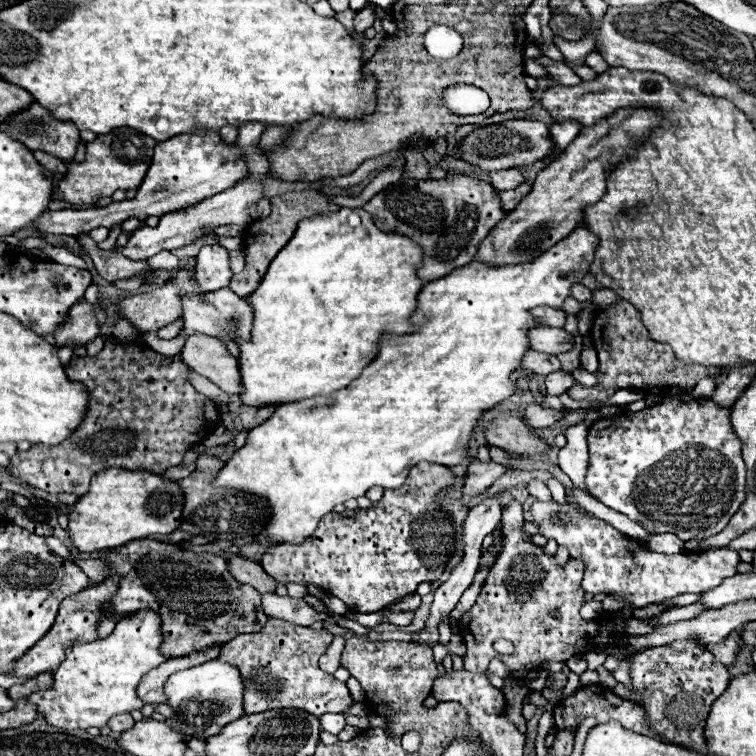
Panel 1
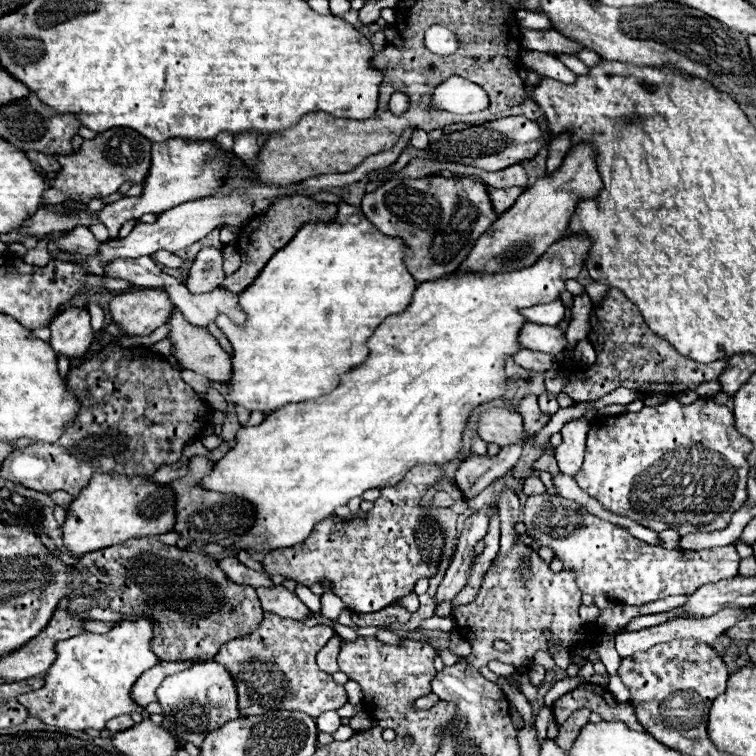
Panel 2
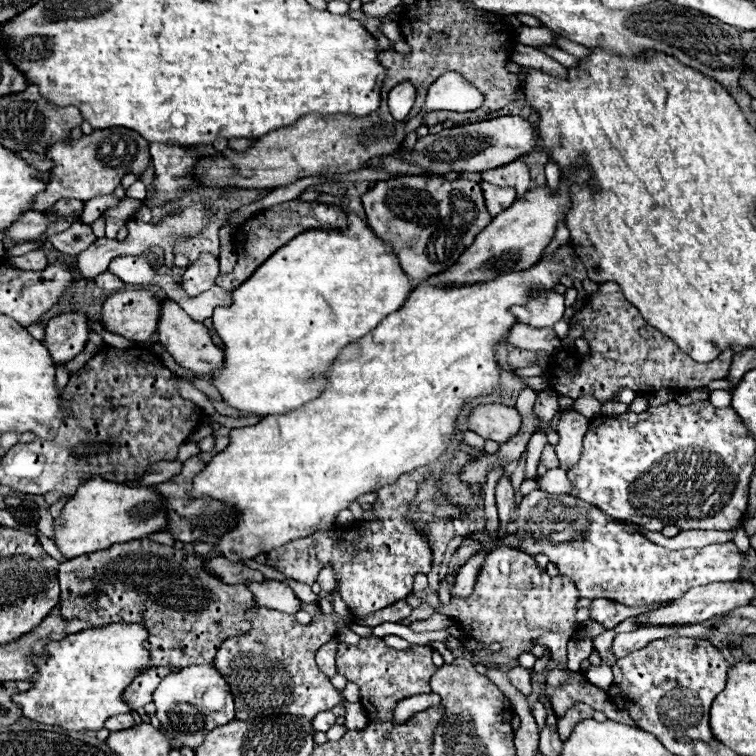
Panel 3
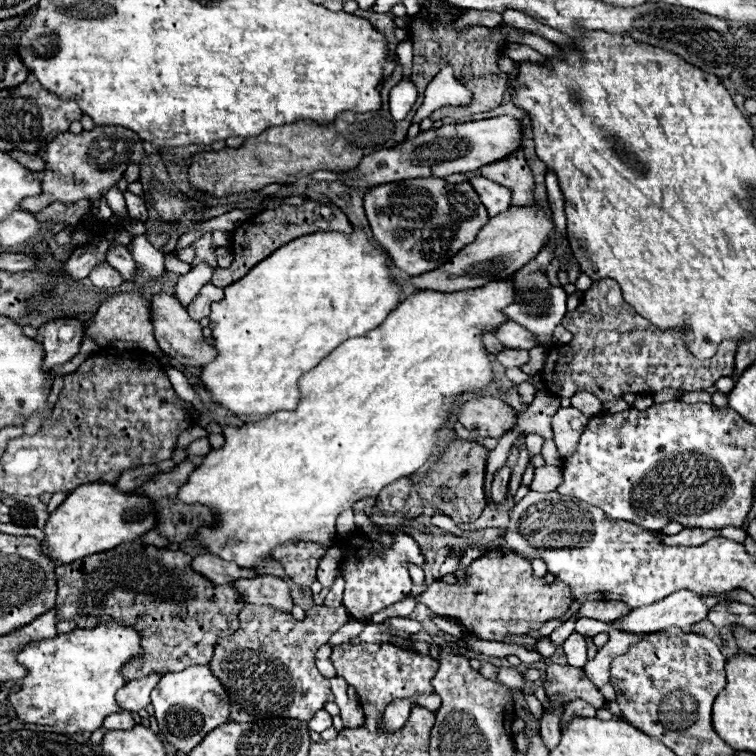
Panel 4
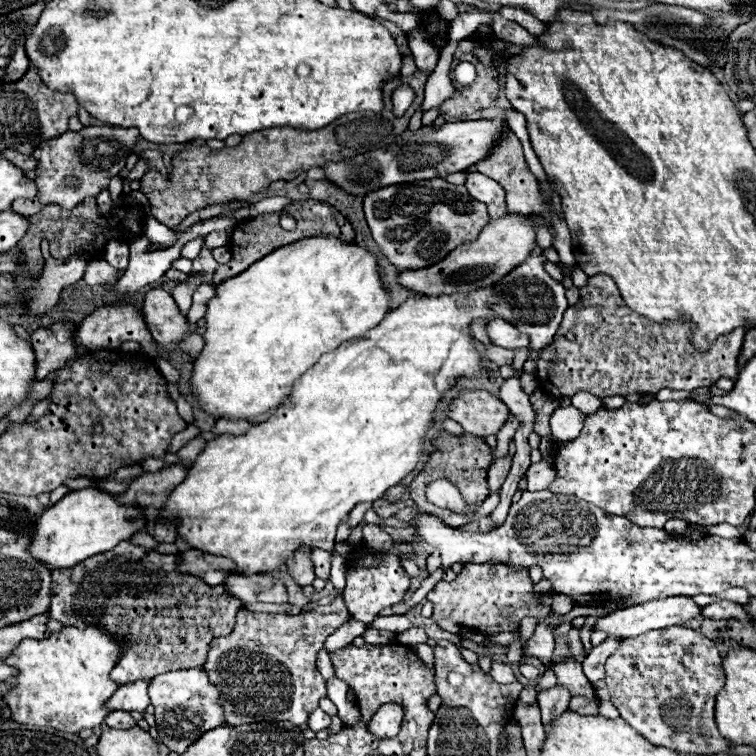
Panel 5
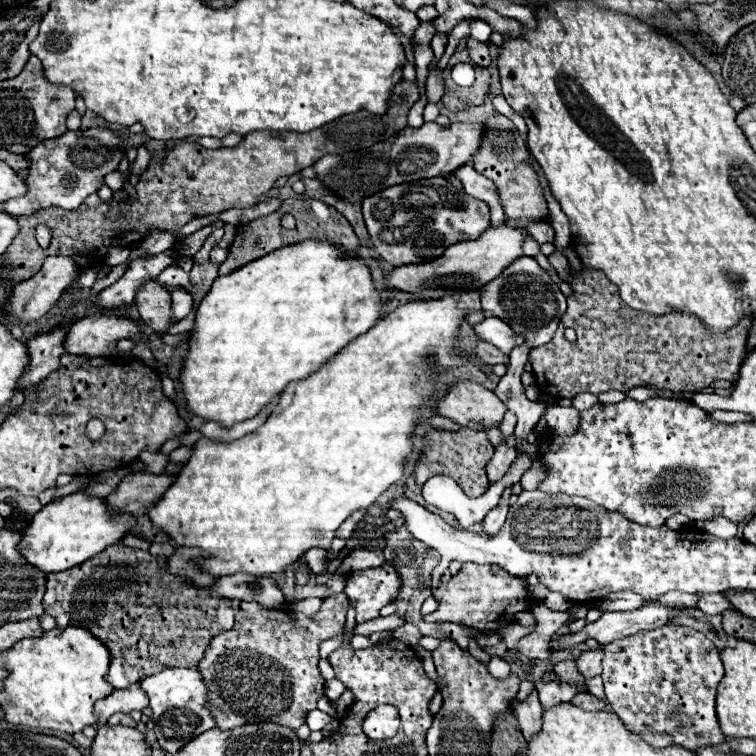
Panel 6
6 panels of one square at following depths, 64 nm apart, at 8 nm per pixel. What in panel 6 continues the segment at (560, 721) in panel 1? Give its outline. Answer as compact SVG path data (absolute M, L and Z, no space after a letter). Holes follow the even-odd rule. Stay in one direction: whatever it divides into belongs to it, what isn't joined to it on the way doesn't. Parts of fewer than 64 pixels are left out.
M574 660L558 662L554 666L554 672L556 672L556 676L560 676L562 682L568 682L568 684L574 684L574 686L584 686L584 676L578 672Z

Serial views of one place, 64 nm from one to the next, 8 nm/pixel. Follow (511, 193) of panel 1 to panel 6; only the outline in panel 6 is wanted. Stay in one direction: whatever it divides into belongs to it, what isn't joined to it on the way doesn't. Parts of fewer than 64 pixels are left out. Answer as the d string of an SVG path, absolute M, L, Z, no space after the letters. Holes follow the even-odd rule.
M468 164L464 168L458 168L454 174L462 180L466 194L470 194L470 196L474 196L474 198L478 198L478 200L482 200L482 202L486 202L490 206L490 216L492 216L490 222L492 222L492 226L506 220L506 214L504 214L504 210L500 206L500 198L498 198L498 188L492 184L492 180L488 180L486 176L480 176Z

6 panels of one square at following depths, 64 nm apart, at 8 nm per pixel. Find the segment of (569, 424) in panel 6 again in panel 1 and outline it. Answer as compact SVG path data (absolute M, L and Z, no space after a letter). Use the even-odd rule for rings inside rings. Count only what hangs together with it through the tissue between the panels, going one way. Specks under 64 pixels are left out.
M582 422L576 426L570 426L566 432L568 444L564 448L560 448L558 452L558 466L562 468L564 474L570 476L570 480L576 484L576 488L586 490L586 470L588 470L588 444L586 444L586 436L588 436L588 426L584 426Z

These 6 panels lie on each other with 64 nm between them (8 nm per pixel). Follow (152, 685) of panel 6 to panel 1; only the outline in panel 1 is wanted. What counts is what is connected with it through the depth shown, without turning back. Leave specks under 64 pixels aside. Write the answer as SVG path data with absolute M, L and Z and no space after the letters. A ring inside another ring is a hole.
M210 660L200 666L176 672L166 682L168 706L174 708L174 716L166 722L178 732L184 732L188 738L216 736L222 732L226 724L240 720L244 716L242 692L244 692L244 682L240 670L220 660Z

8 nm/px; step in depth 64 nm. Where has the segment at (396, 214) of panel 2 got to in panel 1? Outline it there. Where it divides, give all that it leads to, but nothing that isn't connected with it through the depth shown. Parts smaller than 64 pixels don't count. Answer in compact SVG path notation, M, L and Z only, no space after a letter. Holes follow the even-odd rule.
M462 174L440 180L400 178L372 196L364 210L378 220L376 224L380 228L400 232L424 248L424 264L418 270L418 276L424 282L438 280L450 274L454 268L470 264L480 242L508 214L508 210L502 208L498 190L492 188L490 182Z

